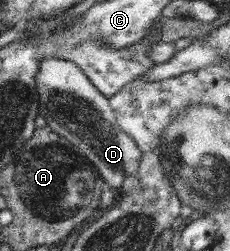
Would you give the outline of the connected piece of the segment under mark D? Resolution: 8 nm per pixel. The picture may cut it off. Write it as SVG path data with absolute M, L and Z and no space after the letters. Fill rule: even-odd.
M61 57L41 59L35 71L35 93L39 100L39 117L46 122L45 125L57 135L65 138L77 153L83 155L96 169L101 182L106 182L111 190L120 191L120 185L127 175L135 176L139 167L139 155L141 152L136 143L126 133L123 133L117 125L114 111L108 104L108 98L101 95L91 85L86 75L71 61Z

